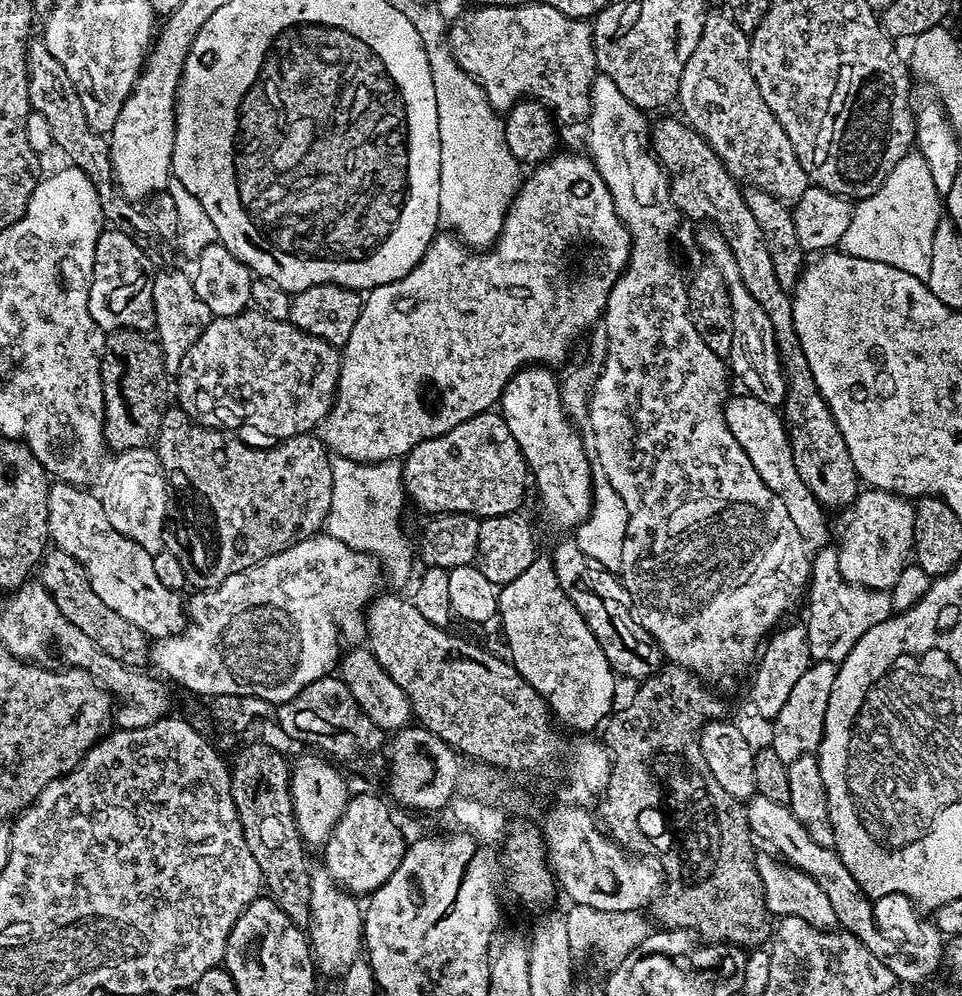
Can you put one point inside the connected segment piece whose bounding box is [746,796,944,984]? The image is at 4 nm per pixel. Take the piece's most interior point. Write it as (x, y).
(914, 960)

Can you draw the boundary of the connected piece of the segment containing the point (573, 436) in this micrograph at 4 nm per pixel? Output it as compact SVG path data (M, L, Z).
M525 366L506 382L504 393L498 401L498 411L503 416L514 442L522 450L528 463L529 473L534 475L544 512L552 524L579 526L592 513L594 483L590 452L580 441L577 425L572 423L563 408L560 397L561 381L548 366Z

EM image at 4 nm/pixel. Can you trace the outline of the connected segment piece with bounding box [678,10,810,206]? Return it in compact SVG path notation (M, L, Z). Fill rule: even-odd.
M712 10L704 17L702 38L698 38L694 54L690 54L686 70L682 70L678 105L680 104L681 110L684 111L683 119L717 152L733 173L741 177L744 175L749 185L766 190L766 194L778 198L784 204L795 205L810 185L805 161L801 153L800 156L796 153L796 148L792 145L793 137L781 126L779 118L770 110L770 106L766 106L754 82L754 74L750 72L748 61L749 33L741 30L732 21L731 15L721 12Z

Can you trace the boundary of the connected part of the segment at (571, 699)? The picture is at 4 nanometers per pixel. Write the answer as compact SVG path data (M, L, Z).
M537 555L530 566L518 575L518 578L499 589L498 623L504 627L504 636L508 639L510 662L518 670L518 674L548 704L548 711L561 725L573 728L578 734L588 734L591 728L599 729L614 711L612 699L616 696L618 677L608 665L606 654L598 642L598 638L590 630L590 626L578 614L574 602L562 590L558 582L557 567L547 555Z

